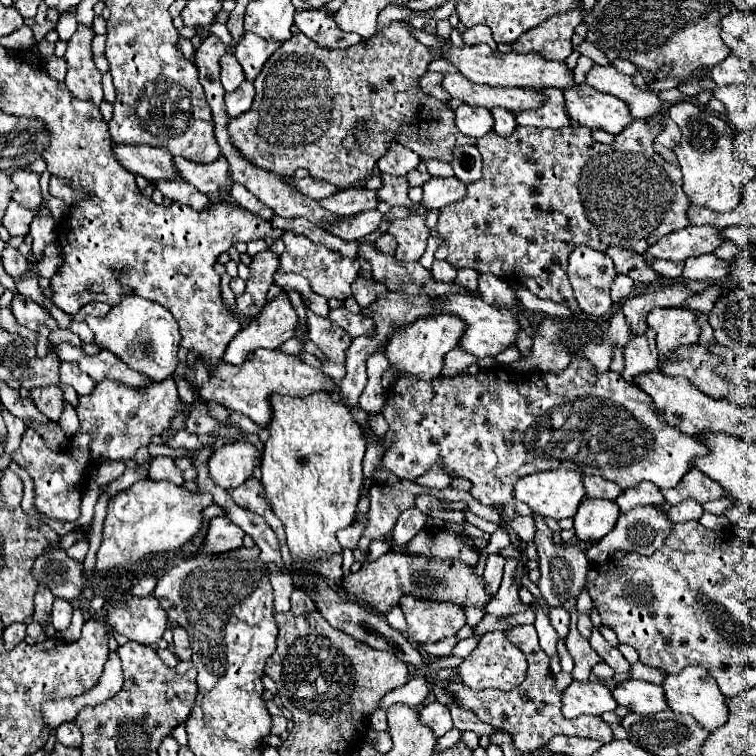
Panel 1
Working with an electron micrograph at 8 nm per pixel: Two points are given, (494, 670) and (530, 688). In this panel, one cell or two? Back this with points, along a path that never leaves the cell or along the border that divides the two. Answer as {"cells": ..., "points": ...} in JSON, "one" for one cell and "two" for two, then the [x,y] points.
{"cells":"two","points":[[475,690],[496,689],[501,690],[502,692],[511,692],[512,690],[515,690],[526,679],[527,660],[524,654]]}

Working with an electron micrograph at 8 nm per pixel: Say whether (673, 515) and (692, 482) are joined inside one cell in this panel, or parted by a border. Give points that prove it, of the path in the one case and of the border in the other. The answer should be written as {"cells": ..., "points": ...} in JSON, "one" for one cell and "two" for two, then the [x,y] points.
{"cells":"two","points":[[666,506],[675,506],[688,498],[694,498],[694,500],[703,505]]}

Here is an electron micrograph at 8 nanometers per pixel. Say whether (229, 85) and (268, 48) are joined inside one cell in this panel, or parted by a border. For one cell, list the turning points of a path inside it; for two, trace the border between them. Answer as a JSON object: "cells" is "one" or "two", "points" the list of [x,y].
{"cells":"two","points":[[232,49],[234,56],[236,56],[236,58],[238,59],[241,69],[243,69],[244,71],[246,80]]}

